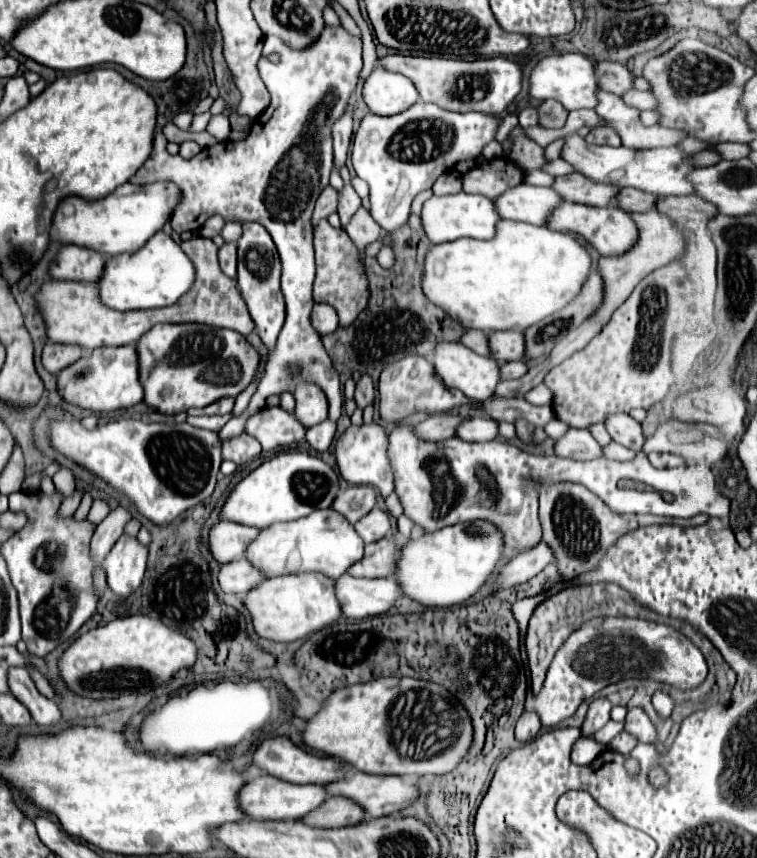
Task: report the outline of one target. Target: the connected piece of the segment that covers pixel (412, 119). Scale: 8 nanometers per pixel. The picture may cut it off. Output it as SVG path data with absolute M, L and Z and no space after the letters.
M418 101L410 109L398 113L398 115L392 115L392 117L380 117L380 115L368 113L360 121L360 127L354 137L352 165L354 165L356 175L362 177L370 185L370 213L372 213L374 221L378 221L378 225L386 233L398 229L398 225L404 225L406 217L410 215L412 199L420 191L430 189L434 185L434 181L442 173L450 171L458 161L478 157L482 153L482 149L490 141L494 141L498 127L500 127L500 117L486 115L486 113L474 113L474 111L454 113L454 111L442 109L434 103L424 103L424 101Z

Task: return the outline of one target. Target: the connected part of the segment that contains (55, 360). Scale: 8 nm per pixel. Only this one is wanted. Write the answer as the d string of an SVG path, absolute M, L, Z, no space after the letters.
M48 341L44 345L44 351L42 351L42 365L46 367L48 373L58 373L58 369L78 361L78 357L82 357L82 347L78 345L62 345L62 343L52 343Z

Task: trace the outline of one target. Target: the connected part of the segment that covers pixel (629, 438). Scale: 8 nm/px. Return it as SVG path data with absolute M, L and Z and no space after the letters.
M612 413L606 417L604 421L608 435L612 437L612 441L632 449L632 451L640 451L644 445L644 435L642 435L642 427L638 421L634 421L630 415L626 413Z

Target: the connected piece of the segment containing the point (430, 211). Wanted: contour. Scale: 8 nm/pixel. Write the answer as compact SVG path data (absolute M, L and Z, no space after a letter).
M464 191L454 195L432 195L424 207L422 207L422 227L426 237L432 243L448 243L460 237L472 237L472 239L488 239L494 237L496 223L500 221L498 213L492 209L492 201L482 195L468 195Z

